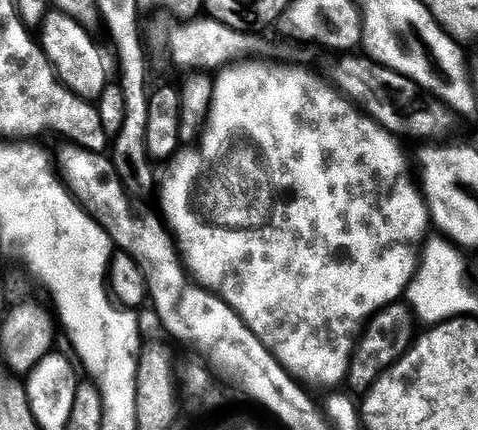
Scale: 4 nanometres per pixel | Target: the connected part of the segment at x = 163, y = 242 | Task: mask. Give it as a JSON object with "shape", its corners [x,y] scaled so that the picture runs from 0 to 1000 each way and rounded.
{"shape":[[[136,335],[130,342],[128,360],[115,367],[115,377],[134,430],[169,472],[169,481],[226,540],[238,574],[274,593],[299,621],[310,700],[316,712],[320,702],[335,756],[345,763],[358,760],[354,726],[349,726],[354,702],[374,698],[370,674],[379,674],[379,665],[387,660],[383,651],[400,644],[393,626],[383,616],[383,602],[360,542],[335,505],[278,507],[280,481],[241,400],[234,374],[220,358],[201,358],[151,335]]]}

